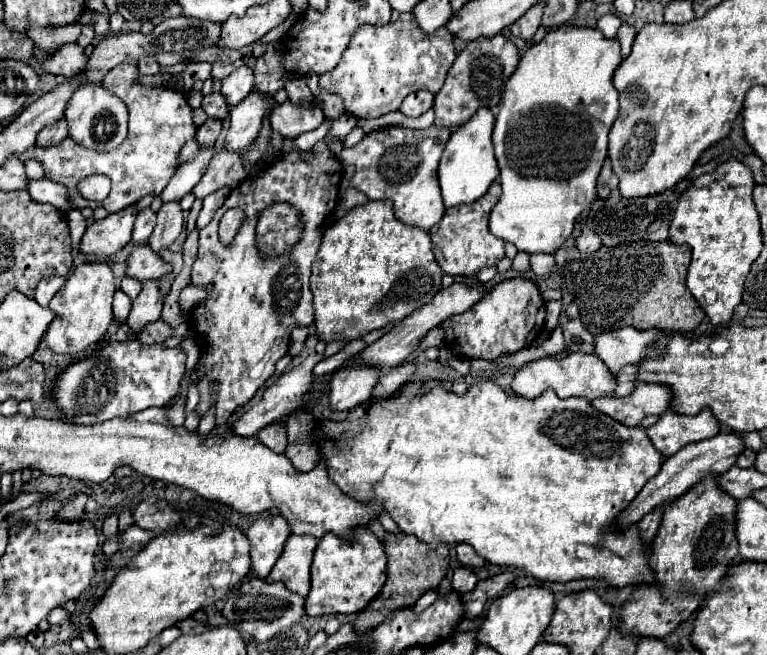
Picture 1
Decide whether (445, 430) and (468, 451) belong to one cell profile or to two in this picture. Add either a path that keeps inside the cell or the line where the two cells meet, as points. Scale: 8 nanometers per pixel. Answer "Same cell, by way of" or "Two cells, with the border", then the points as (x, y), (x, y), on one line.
Same cell, by way of (455, 445)

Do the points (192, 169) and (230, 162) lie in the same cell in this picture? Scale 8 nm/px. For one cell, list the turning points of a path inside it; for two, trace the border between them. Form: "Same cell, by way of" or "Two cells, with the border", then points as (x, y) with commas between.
Two cells, with the border (191, 193), (191, 190), (205, 175), (210, 161), (216, 154)

